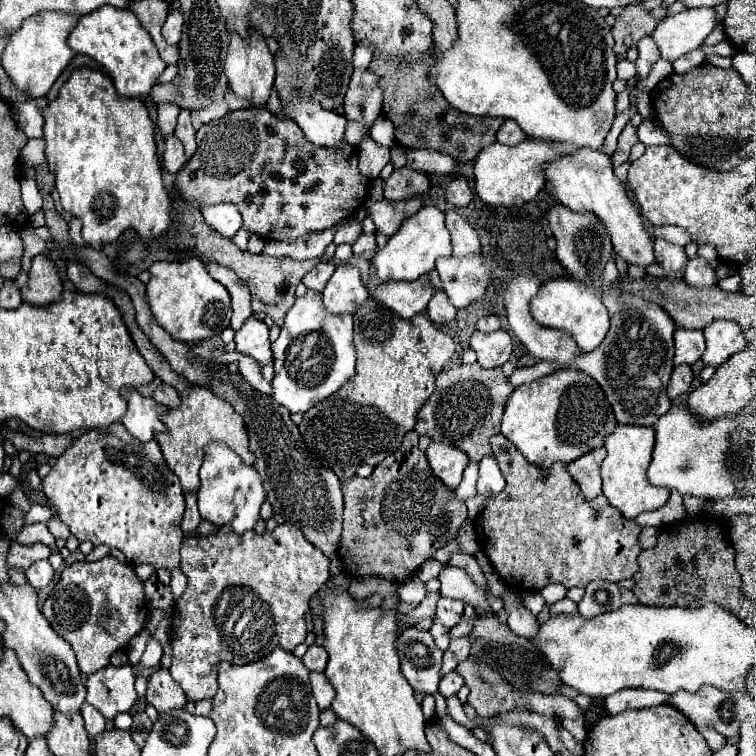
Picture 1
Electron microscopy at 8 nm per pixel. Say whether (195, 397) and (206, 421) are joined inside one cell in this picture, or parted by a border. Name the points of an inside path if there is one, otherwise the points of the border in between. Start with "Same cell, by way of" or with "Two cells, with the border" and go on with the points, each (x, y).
Same cell, by way of (203, 414)

